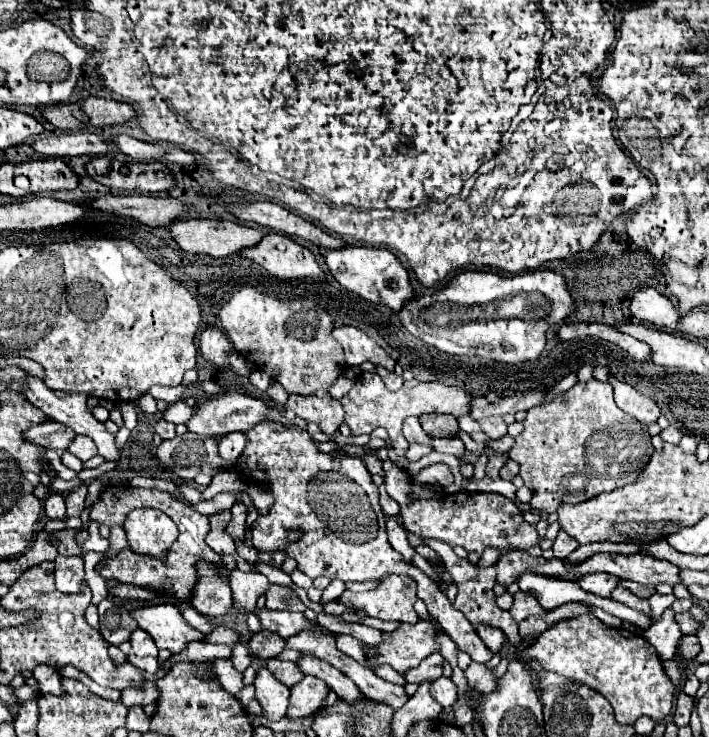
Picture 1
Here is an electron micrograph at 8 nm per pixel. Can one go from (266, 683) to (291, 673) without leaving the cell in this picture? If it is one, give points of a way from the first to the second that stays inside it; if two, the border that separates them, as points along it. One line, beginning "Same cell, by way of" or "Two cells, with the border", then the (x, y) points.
Two cells, with the border (267, 667), (283, 685), (290, 688)

